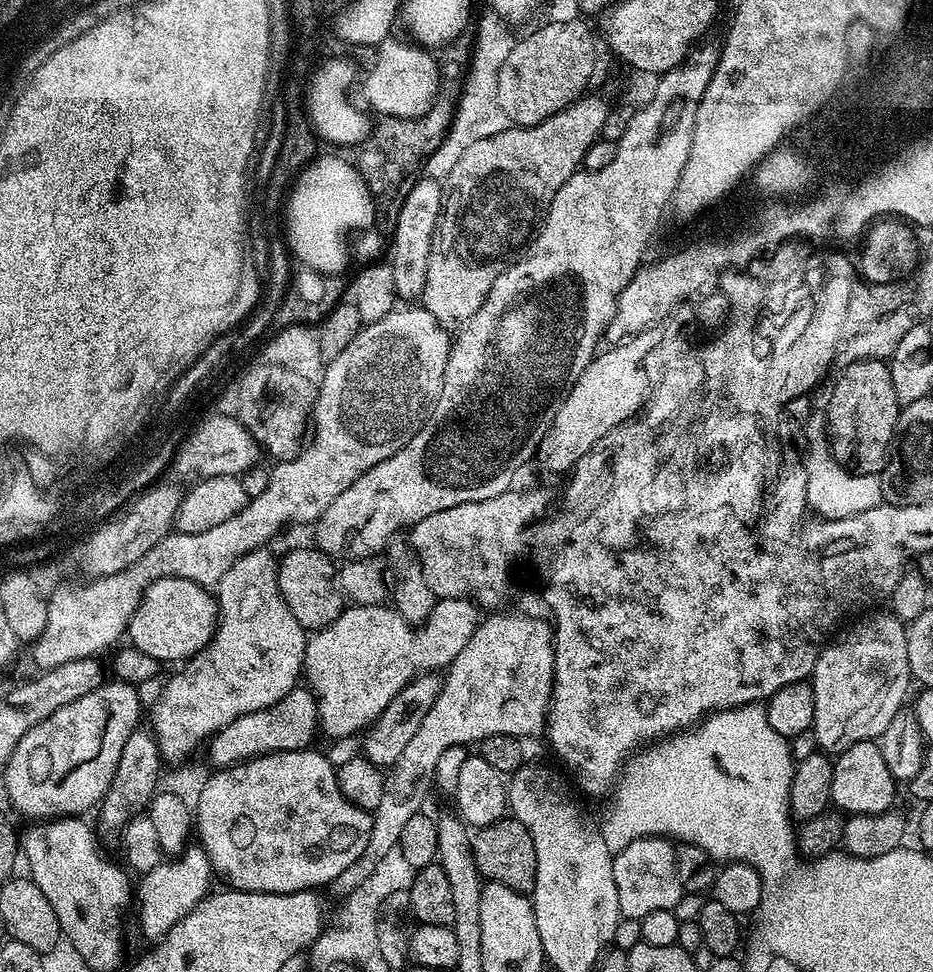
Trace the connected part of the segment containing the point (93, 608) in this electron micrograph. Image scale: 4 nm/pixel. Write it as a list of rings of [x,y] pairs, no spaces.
[[[400,306],[385,314],[383,318],[372,323],[365,323],[360,333],[352,339],[350,346],[342,354],[327,361],[328,369],[324,377],[318,380],[319,392],[315,407],[311,412],[310,439],[303,445],[295,460],[280,460],[270,471],[270,486],[262,494],[251,497],[248,505],[234,518],[202,530],[202,534],[186,534],[175,530],[169,532],[154,550],[150,550],[138,562],[118,574],[89,579],[88,584],[64,584],[50,592],[48,599],[48,617],[42,634],[31,645],[32,656],[36,659],[37,669],[47,670],[62,666],[62,662],[74,662],[78,658],[99,657],[108,647],[111,649],[119,636],[123,637],[128,630],[128,623],[138,606],[144,589],[154,580],[164,576],[177,576],[192,580],[197,586],[215,586],[219,584],[222,574],[255,548],[265,547],[287,524],[304,524],[315,522],[320,515],[354,483],[366,470],[386,462],[418,430],[428,423],[433,415],[436,399],[442,390],[442,378],[448,361],[450,332],[445,325],[434,318],[422,306]]]

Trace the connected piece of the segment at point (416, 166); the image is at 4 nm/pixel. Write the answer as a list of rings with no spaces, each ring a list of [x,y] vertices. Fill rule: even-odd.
[[[444,50],[439,53],[440,79],[442,81],[442,96],[448,101],[444,105],[433,106],[426,114],[414,118],[398,118],[386,116],[373,123],[371,132],[360,144],[355,145],[354,165],[361,178],[368,184],[369,192],[379,207],[385,208],[389,214],[400,211],[402,202],[410,190],[422,179],[425,171],[425,161],[430,158],[443,140],[447,137],[457,112],[457,101],[464,86],[466,75],[466,60],[454,53]]]

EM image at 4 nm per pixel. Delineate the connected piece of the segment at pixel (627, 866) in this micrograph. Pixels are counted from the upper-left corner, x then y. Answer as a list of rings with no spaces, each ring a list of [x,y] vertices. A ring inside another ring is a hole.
[[[640,836],[626,850],[613,855],[614,886],[618,886],[621,917],[640,921],[654,910],[679,909],[680,899],[685,899],[686,893],[676,865],[677,849],[671,839],[663,836]]]

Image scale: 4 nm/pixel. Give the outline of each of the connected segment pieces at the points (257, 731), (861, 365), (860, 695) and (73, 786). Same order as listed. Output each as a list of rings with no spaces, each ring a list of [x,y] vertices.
[[[297,686],[274,706],[246,714],[207,741],[208,756],[217,769],[231,768],[241,760],[265,756],[267,752],[299,752],[307,749],[312,739],[318,736],[316,697],[307,687]]]
[[[863,360],[862,362],[854,362],[846,369],[846,374],[832,388],[832,397],[828,400],[828,424],[826,423],[826,435],[832,446],[832,453],[836,461],[850,472],[856,472],[859,476],[876,476],[884,471],[884,466],[888,462],[889,455],[892,450],[893,443],[896,439],[896,423],[900,417],[901,405],[898,398],[894,394],[894,382],[890,378],[890,370],[888,364],[884,360]]]
[[[872,616],[856,624],[841,640],[833,639],[821,648],[820,656],[810,677],[814,690],[814,722],[811,731],[816,733],[816,743],[825,753],[845,752],[863,740],[876,740],[890,726],[890,718],[905,707],[904,695],[912,680],[910,662],[906,658],[906,624],[897,616]]]
[[[104,682],[100,688],[90,691],[77,701],[70,702],[69,705],[62,706],[51,714],[45,721],[40,722],[25,734],[18,742],[17,748],[13,750],[12,757],[9,758],[7,764],[3,765],[4,772],[4,788],[8,791],[8,800],[21,812],[24,816],[32,816],[28,818],[59,818],[61,816],[79,817],[84,814],[87,808],[95,809],[103,800],[106,790],[110,786],[110,782],[114,778],[114,770],[118,770],[118,760],[122,758],[122,748],[126,746],[126,738],[130,738],[130,734],[135,732],[140,720],[140,696],[137,685],[126,684],[123,682]]]

